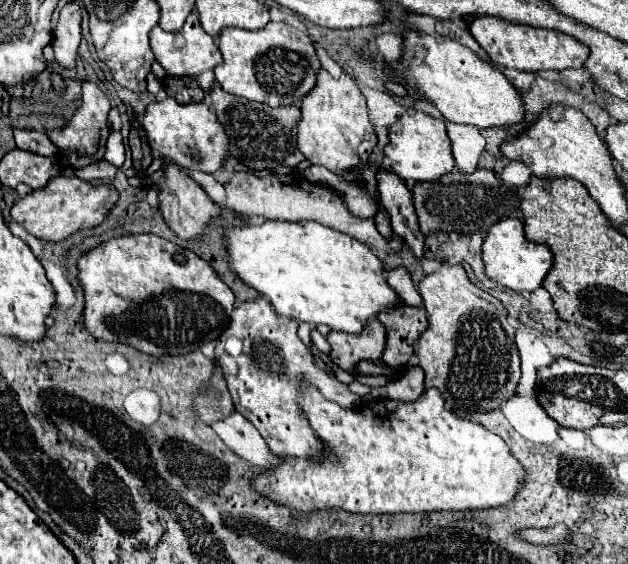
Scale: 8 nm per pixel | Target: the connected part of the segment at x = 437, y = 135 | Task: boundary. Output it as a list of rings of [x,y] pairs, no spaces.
[[[415,108],[405,110],[405,114],[389,128],[389,144],[385,146],[385,158],[393,172],[403,180],[433,182],[455,168],[445,124]]]

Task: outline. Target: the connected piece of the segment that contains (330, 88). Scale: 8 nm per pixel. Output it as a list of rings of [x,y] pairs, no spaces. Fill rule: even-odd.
[[[321,70],[317,74],[317,86],[303,98],[301,114],[303,118],[297,126],[297,148],[311,164],[325,166],[333,174],[343,174],[369,160],[377,144],[377,134],[367,116],[365,96],[351,76],[335,80],[329,72]]]

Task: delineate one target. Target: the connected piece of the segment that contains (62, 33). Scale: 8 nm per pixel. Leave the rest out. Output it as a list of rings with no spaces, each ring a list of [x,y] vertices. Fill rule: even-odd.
[[[77,2],[61,8],[53,38],[55,60],[65,68],[73,68],[77,60],[77,46],[81,42],[81,8]]]

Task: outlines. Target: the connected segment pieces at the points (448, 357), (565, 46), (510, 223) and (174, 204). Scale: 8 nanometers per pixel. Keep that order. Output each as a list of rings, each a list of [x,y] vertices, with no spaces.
[[[441,262],[439,270],[427,274],[419,282],[419,294],[423,298],[423,308],[427,310],[429,326],[417,340],[419,366],[425,372],[425,388],[441,390],[449,410],[459,412],[487,412],[499,408],[517,390],[521,378],[519,370],[519,350],[515,344],[515,328],[509,322],[505,306],[489,292],[477,288],[461,264]]]
[[[477,16],[469,26],[473,38],[481,44],[481,48],[489,54],[489,58],[507,68],[523,70],[523,72],[543,72],[543,70],[565,70],[565,68],[581,68],[589,58],[589,48],[579,40],[563,34],[559,30],[535,28],[527,24],[511,24],[497,16]]]
[[[505,218],[493,224],[493,228],[489,228],[485,236],[481,252],[483,252],[483,264],[485,264],[487,278],[515,292],[537,290],[553,266],[551,250],[543,244],[527,240],[523,232],[523,222],[517,218]]]
[[[163,160],[161,168],[163,168],[163,182],[157,186],[157,192],[159,192],[159,208],[163,212],[167,226],[183,240],[201,236],[205,224],[215,216],[219,216],[221,208],[205,194],[205,190],[193,178],[179,172],[177,166],[171,164],[169,160]]]

